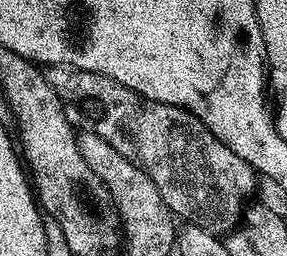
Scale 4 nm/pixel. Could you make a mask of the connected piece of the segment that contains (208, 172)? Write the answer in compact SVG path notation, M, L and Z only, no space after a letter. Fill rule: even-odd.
M65 66L47 67L45 74L48 82L56 90L56 94L66 104L82 105L85 100L100 102L100 106L104 110L104 118L100 118L96 122L97 136L111 144L124 158L128 158L128 162L132 162L140 170L144 170L144 174L148 174L148 178L152 178L156 190L160 190L160 198L164 198L171 213L179 221L186 220L182 222L189 222L200 228L209 228L215 234L227 231L226 223L230 220L230 208L236 207L241 202L242 192L249 190L250 183L256 179L256 173L245 161L236 158L236 154L232 154L232 150L228 150L228 146L224 146L224 142L217 140L200 118L171 104L146 100L140 93L120 86L115 80L104 74L79 72L76 68Z

